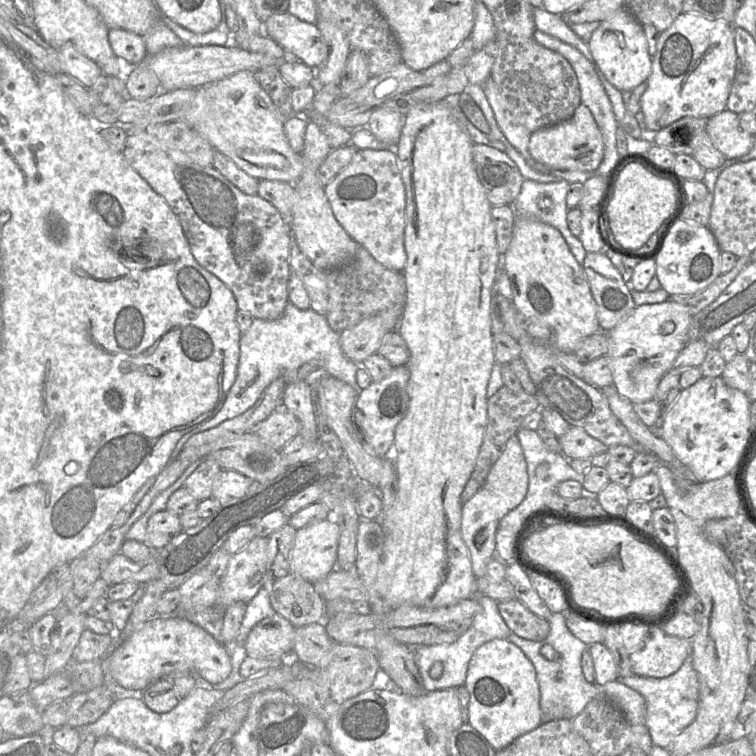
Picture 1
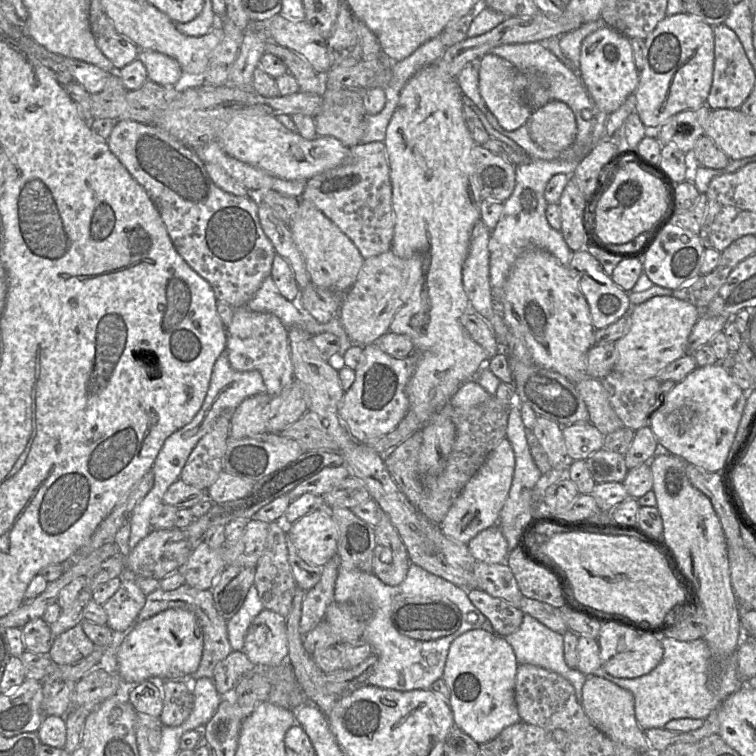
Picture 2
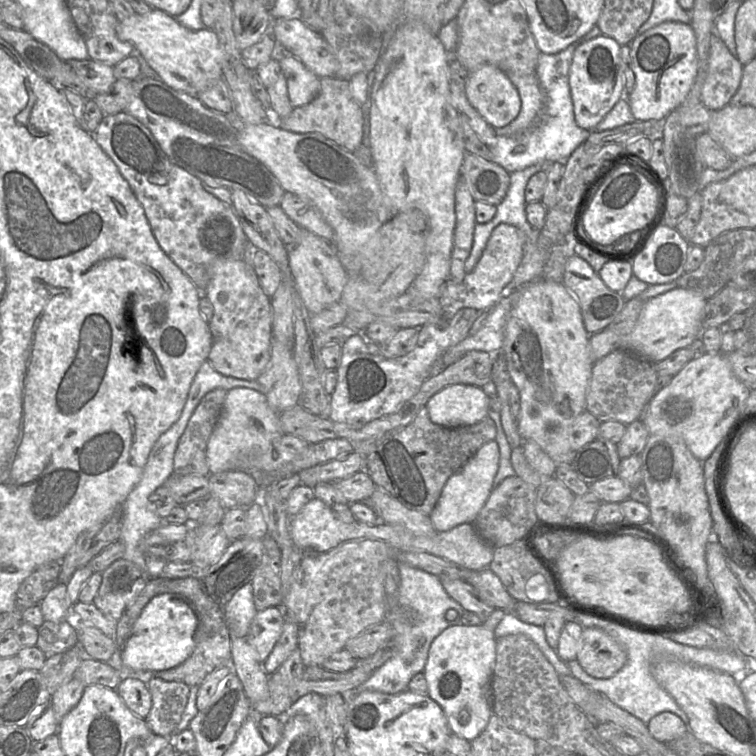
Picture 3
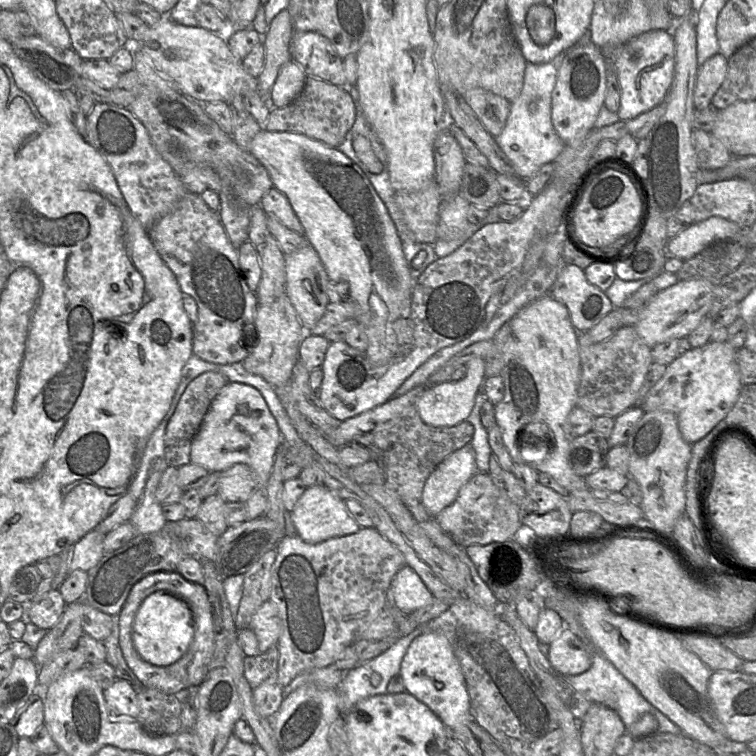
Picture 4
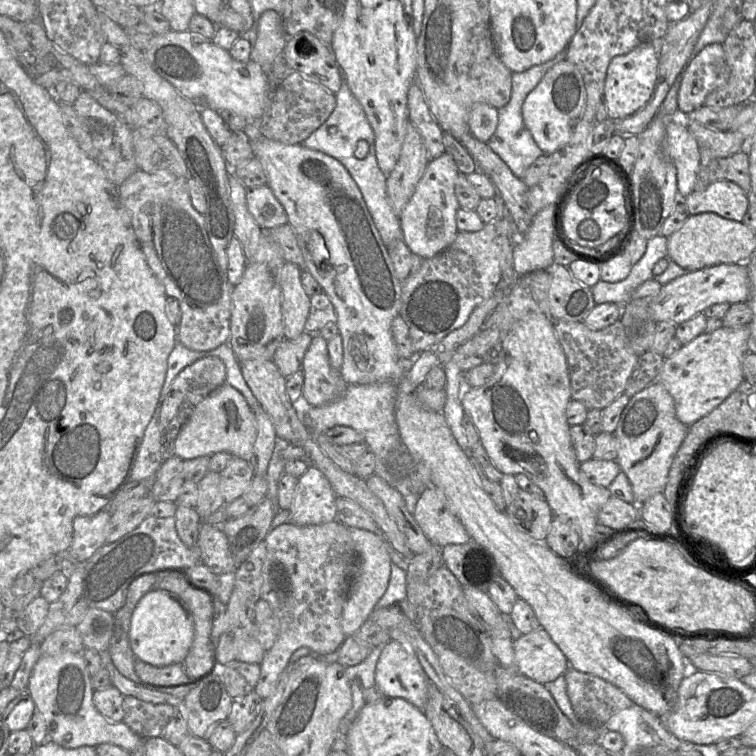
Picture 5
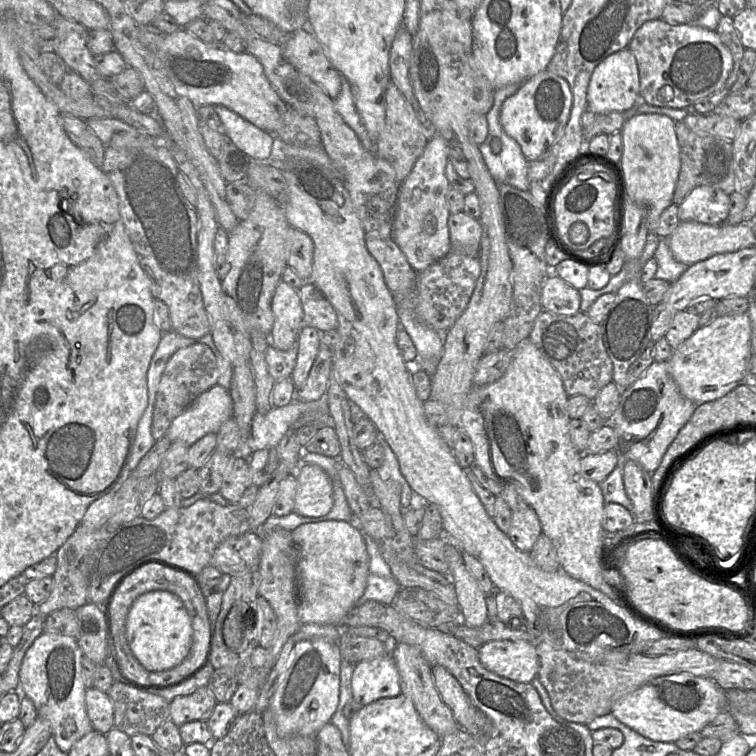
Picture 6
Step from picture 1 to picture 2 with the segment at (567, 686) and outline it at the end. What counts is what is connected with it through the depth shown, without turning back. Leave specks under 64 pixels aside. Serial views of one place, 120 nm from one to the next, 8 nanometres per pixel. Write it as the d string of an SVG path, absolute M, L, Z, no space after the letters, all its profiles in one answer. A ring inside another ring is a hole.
M524 615L522 624L515 633L500 637L511 645L519 664L534 665L559 674L572 685L577 700L581 701L587 677L577 669L569 667L565 662L563 634L551 630L529 615Z

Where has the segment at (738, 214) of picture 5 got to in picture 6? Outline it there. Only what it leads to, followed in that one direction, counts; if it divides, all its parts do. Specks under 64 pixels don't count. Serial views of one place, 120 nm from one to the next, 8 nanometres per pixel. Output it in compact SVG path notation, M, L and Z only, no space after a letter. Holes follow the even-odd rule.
M702 185L696 187L679 205L680 222L694 221L719 225L729 215L729 195L723 190Z

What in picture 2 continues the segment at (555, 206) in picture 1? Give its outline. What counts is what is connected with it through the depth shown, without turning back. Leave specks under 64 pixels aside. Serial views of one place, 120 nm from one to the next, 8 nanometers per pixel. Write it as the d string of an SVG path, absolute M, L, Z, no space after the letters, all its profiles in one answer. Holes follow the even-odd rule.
M568 149L566 151L566 157L560 158L558 160L530 160L523 162L516 167L516 184L511 196L503 203L503 211L501 217L495 226L495 228L490 232L487 249L489 252L489 264L491 273L491 285L496 294L496 302L498 303L498 292L504 286L509 271L516 261L517 257L525 250L530 248L538 248L549 252L554 255L563 265L568 266L572 256L573 251L569 248L565 242L560 231L553 229L548 223L545 212L548 206L548 202L545 199L544 192L549 180L557 174L572 175L576 166L580 160L585 157L583 153L577 149Z

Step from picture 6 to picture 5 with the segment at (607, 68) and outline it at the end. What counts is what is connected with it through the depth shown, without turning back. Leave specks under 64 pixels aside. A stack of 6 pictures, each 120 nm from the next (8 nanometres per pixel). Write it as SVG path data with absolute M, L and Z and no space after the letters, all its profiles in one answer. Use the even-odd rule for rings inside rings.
M643 43L627 54L613 58L608 66L603 93L603 100L607 107L608 117L620 121L641 110L652 98L658 78L659 43Z

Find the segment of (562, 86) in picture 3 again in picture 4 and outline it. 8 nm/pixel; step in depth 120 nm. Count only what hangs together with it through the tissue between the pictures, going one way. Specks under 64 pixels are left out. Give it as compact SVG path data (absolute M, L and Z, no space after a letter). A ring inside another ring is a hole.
M564 54L542 64L527 63L523 88L520 95L511 102L511 109L503 131L496 142L521 179L529 179L543 165L554 162L566 145L556 133L551 118L552 91Z

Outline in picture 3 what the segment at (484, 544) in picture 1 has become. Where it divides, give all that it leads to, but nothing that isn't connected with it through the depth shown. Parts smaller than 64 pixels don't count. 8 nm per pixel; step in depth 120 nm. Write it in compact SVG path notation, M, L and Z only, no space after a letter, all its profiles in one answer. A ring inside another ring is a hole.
M496 441L485 443L475 455L445 484L441 496L429 515L429 518L438 532L445 532L454 527L469 523L472 524L487 502L495 486L500 463L500 449Z

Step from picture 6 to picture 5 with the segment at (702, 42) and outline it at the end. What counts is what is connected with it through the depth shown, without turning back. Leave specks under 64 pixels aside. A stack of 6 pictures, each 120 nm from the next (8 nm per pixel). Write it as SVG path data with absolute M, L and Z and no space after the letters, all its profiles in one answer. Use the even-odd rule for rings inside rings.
M720 43L709 44L694 54L679 77L678 110L688 114L704 105L706 96L723 86L730 68Z

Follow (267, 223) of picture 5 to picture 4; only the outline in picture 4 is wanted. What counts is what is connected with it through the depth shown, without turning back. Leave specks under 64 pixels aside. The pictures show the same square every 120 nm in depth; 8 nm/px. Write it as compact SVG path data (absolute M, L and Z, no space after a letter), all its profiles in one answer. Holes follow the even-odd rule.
M272 187L263 196L259 205L268 217L303 235L304 228L284 193Z

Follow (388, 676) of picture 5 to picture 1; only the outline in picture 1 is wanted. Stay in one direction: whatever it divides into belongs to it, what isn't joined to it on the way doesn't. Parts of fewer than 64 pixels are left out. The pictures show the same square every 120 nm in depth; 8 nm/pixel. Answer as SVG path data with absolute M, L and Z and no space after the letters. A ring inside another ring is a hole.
M494 639L481 645L473 654L467 670L467 676L463 685L469 694L467 710L467 723L482 734L495 750L501 750L509 746L519 736L535 729L542 722L542 711L540 707L540 688L537 680L535 668L525 653L515 644L507 639Z

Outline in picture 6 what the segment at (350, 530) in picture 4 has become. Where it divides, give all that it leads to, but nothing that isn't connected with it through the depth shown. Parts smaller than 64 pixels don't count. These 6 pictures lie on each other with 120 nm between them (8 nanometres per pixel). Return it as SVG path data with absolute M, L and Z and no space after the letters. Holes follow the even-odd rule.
M301 464L295 473L298 489L294 512L305 517L322 517L333 507L333 484L317 465Z

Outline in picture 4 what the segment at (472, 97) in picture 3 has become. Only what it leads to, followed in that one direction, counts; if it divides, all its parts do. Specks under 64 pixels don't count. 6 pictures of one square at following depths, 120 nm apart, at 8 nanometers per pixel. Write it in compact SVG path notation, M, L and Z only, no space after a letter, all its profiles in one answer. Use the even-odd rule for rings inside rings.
M472 88L465 94L466 103L486 130L496 137L506 124L511 101L484 88Z

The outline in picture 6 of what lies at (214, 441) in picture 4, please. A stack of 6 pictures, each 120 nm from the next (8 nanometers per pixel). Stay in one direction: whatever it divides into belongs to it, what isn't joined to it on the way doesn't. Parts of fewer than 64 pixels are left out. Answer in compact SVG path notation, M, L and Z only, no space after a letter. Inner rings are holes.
M216 385L198 396L173 420L166 436L172 443L180 441L191 446L207 434L217 434L233 413L229 390Z

